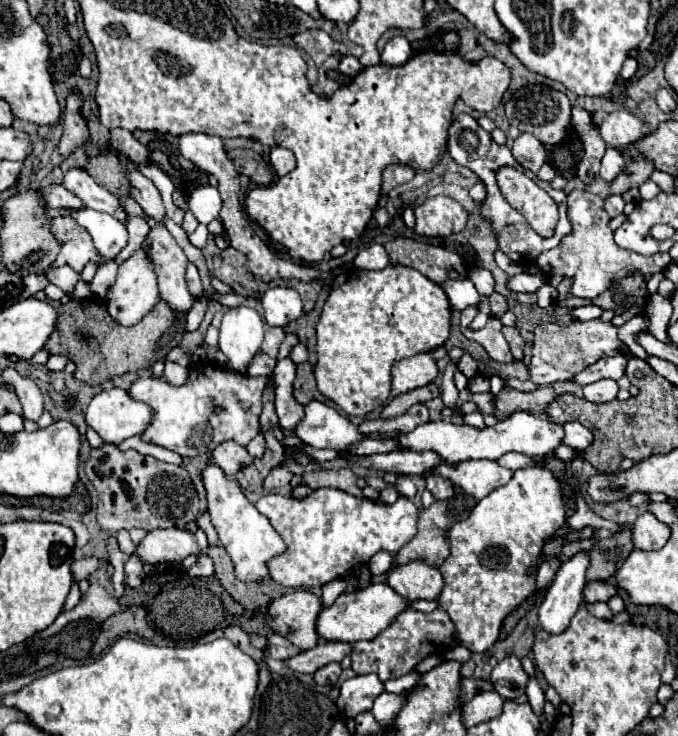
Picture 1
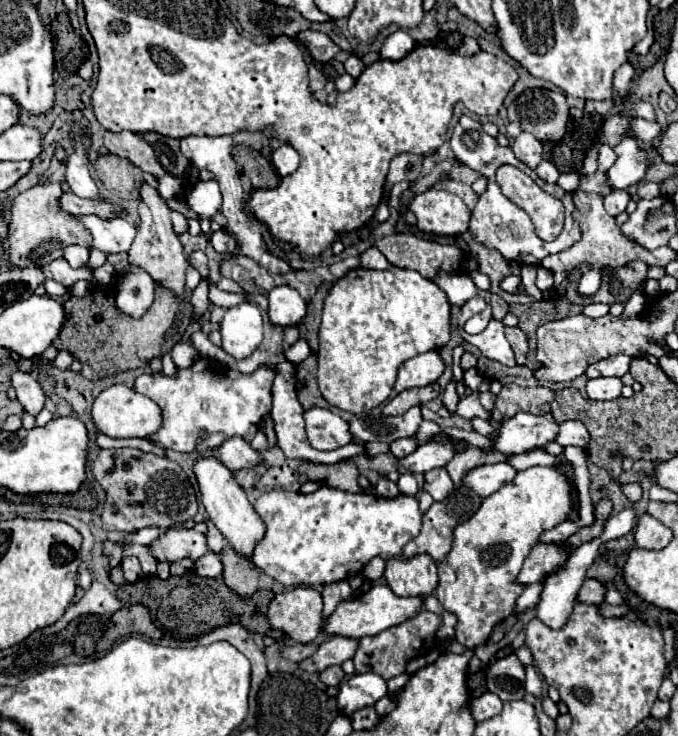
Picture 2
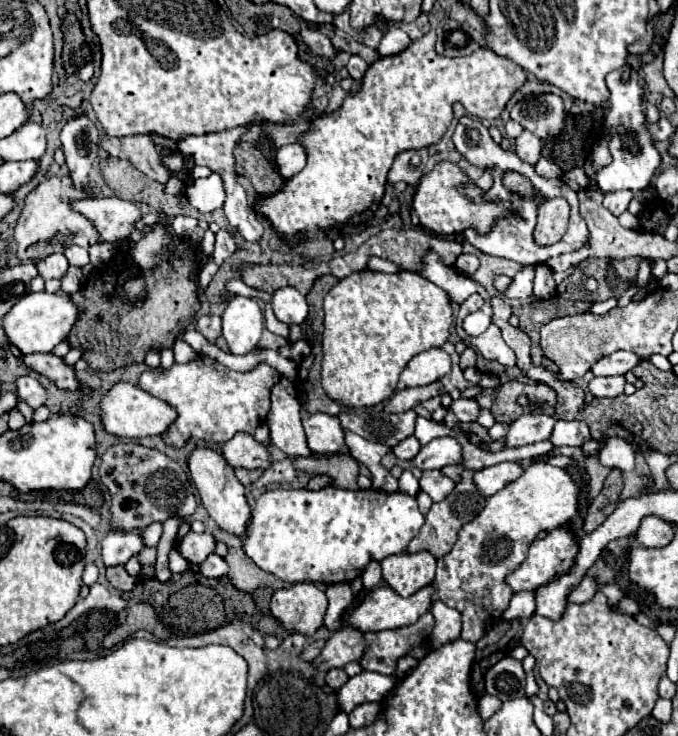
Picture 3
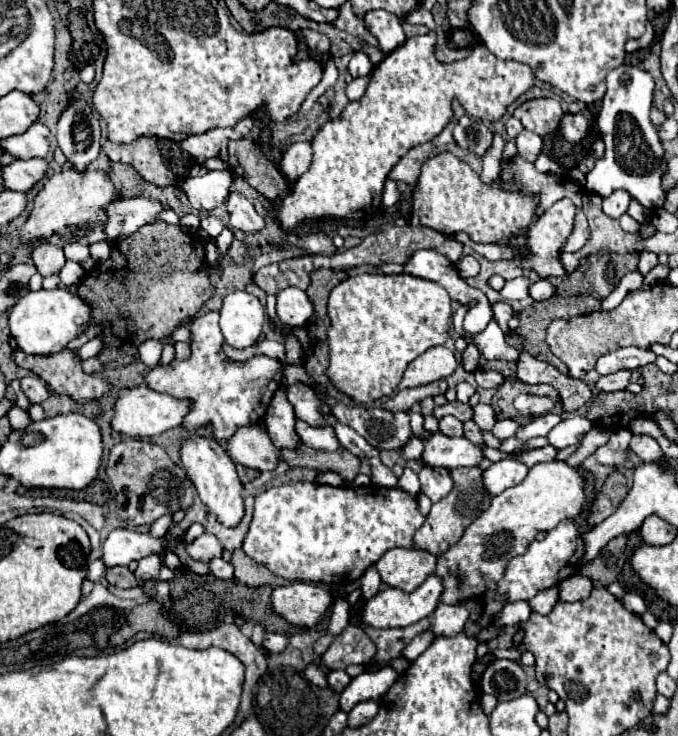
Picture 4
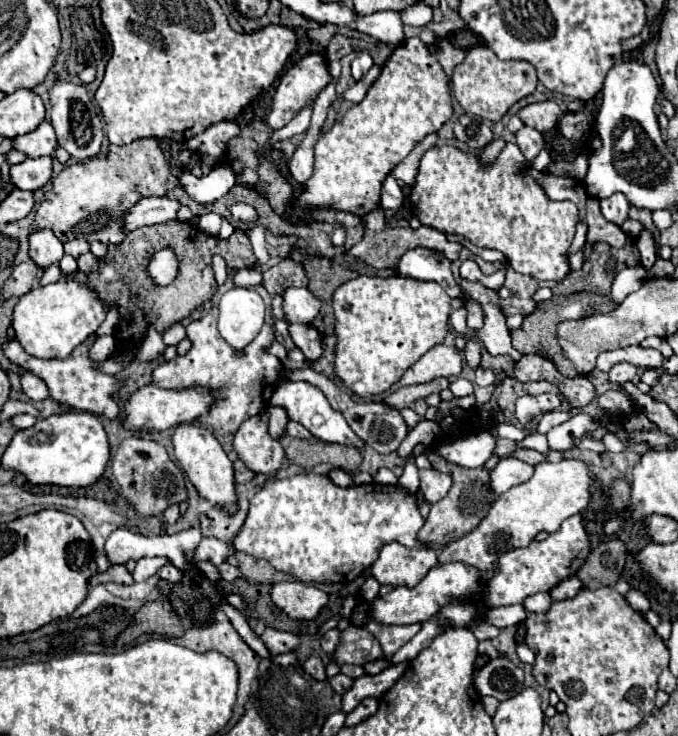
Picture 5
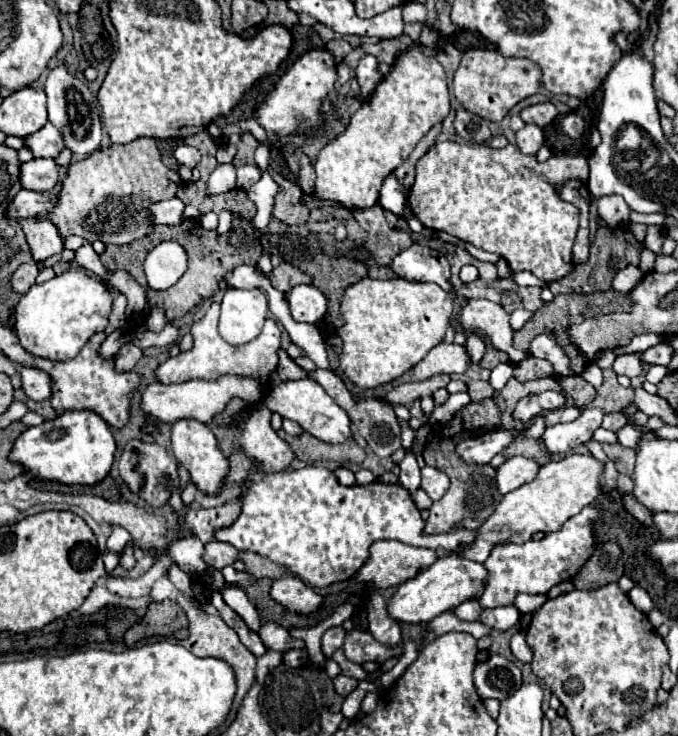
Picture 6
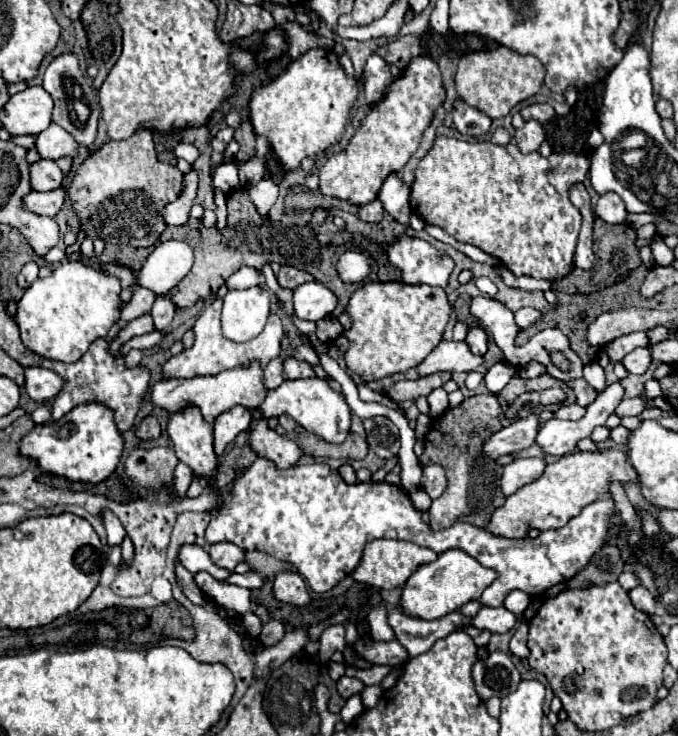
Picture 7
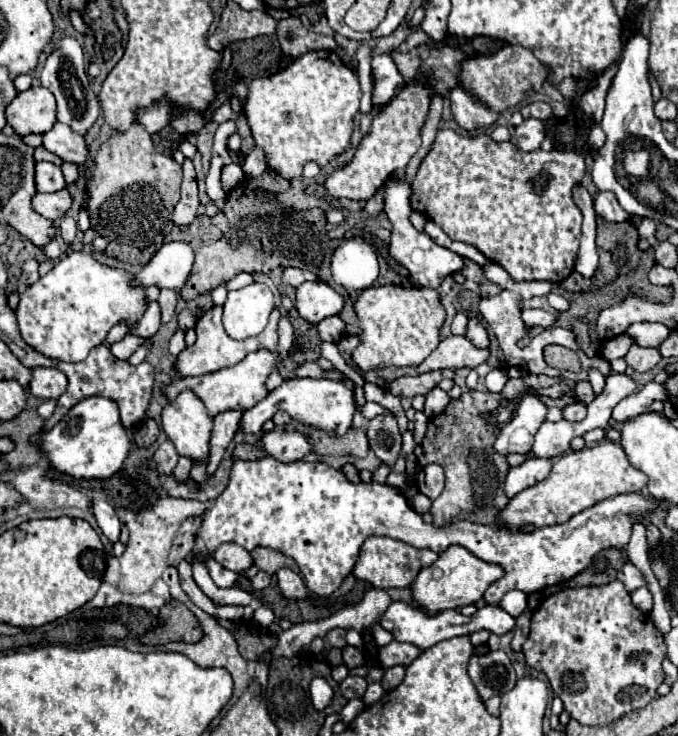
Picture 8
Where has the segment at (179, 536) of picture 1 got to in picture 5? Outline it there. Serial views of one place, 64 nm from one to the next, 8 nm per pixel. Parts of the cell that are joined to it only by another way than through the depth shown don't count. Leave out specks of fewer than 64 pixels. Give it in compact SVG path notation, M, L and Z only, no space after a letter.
M204 536L202 542L198 544L196 552L194 552L194 560L208 560L208 562L212 562L214 566L218 566L218 564L222 564L230 554L234 554L234 550L232 550L226 542L218 540L218 538L212 538L212 536Z

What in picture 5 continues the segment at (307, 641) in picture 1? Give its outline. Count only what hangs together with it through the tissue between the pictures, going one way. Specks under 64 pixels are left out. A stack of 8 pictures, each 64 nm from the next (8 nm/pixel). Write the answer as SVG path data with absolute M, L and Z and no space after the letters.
M300 580L278 582L272 586L272 602L292 620L314 620L326 606L328 594Z

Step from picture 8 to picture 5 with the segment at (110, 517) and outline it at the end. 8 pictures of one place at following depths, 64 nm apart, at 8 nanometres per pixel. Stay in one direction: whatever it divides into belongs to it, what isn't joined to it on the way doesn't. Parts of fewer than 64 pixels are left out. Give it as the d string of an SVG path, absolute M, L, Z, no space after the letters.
M116 528L108 540L106 540L106 556L110 564L126 564L128 560L140 560L144 556L166 556L178 570L192 570L194 562L194 550L198 542L202 540L200 528L190 528L180 534L158 534L158 536L138 536L138 532L132 532L128 528Z

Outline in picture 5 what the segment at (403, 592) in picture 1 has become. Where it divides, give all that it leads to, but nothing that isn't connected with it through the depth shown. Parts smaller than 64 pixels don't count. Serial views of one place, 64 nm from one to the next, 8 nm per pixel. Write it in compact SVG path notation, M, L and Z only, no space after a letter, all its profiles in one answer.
M386 544L380 550L380 558L368 568L368 574L372 574L380 584L414 588L428 574L428 570L436 566L436 562L438 558L432 548Z

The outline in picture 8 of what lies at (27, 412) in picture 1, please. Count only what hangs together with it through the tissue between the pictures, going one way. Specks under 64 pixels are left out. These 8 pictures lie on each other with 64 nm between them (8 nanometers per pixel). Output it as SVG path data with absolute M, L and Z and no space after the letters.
M32 368L30 394L42 400L58 400L66 392L68 380L58 368Z

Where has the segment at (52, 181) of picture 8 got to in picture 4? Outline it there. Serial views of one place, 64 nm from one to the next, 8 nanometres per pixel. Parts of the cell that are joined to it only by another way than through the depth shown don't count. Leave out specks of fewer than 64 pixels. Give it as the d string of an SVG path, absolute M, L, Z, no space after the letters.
M42 158L14 160L2 170L2 180L6 184L6 190L14 190L14 192L30 190L46 174L46 168L48 164Z

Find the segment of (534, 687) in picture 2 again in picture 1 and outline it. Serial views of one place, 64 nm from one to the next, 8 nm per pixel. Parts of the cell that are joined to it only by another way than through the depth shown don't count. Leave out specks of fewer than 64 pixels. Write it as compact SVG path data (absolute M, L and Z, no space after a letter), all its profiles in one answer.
M530 678L530 682L528 682L528 686L526 686L526 696L528 696L528 704L532 706L532 710L534 710L534 714L538 714L538 716L542 716L542 710L544 710L544 692L542 692L542 688L538 686L538 680L536 678Z

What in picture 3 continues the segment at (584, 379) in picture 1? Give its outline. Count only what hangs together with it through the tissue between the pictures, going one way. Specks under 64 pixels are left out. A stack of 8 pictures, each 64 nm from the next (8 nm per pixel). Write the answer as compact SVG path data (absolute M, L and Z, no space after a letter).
M618 350L610 356L600 358L594 368L590 368L590 372L594 376L614 376L614 374L626 374L628 370L632 370L642 358L636 356L634 352L626 352L626 350Z

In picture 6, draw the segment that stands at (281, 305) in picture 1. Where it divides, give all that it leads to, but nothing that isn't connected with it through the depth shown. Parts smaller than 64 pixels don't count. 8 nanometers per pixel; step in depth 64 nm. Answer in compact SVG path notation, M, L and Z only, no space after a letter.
M312 284L294 286L290 292L286 292L286 300L296 322L316 324L326 312L326 296Z

